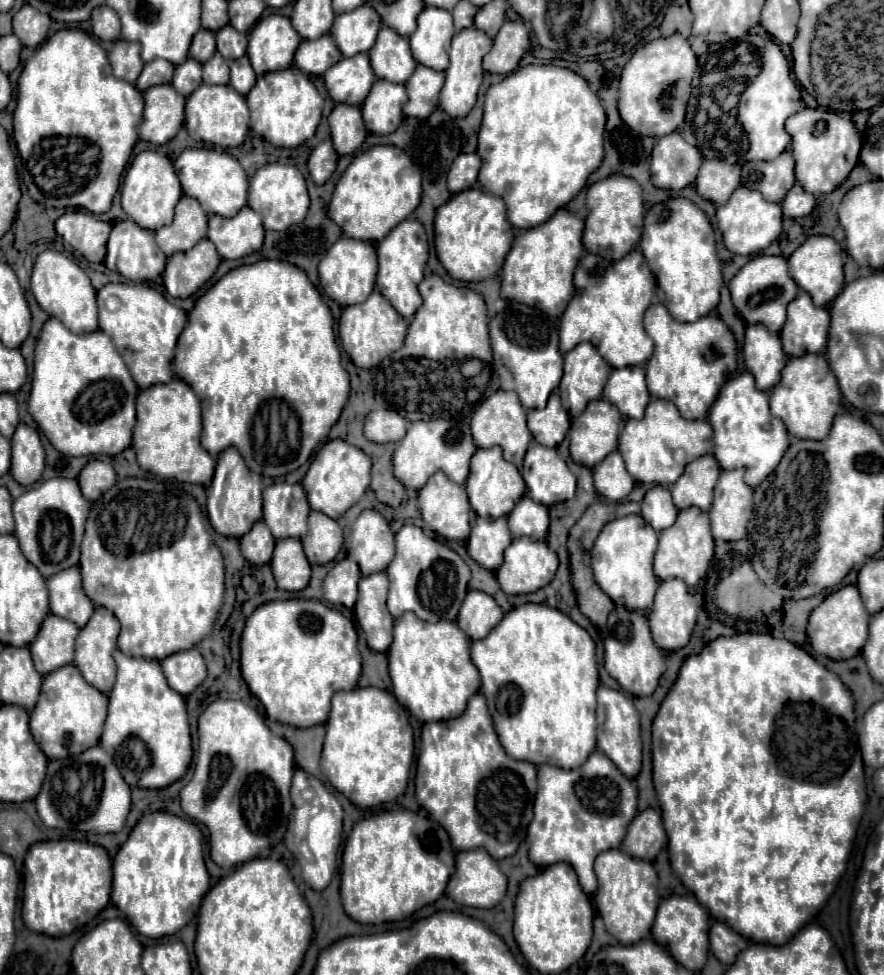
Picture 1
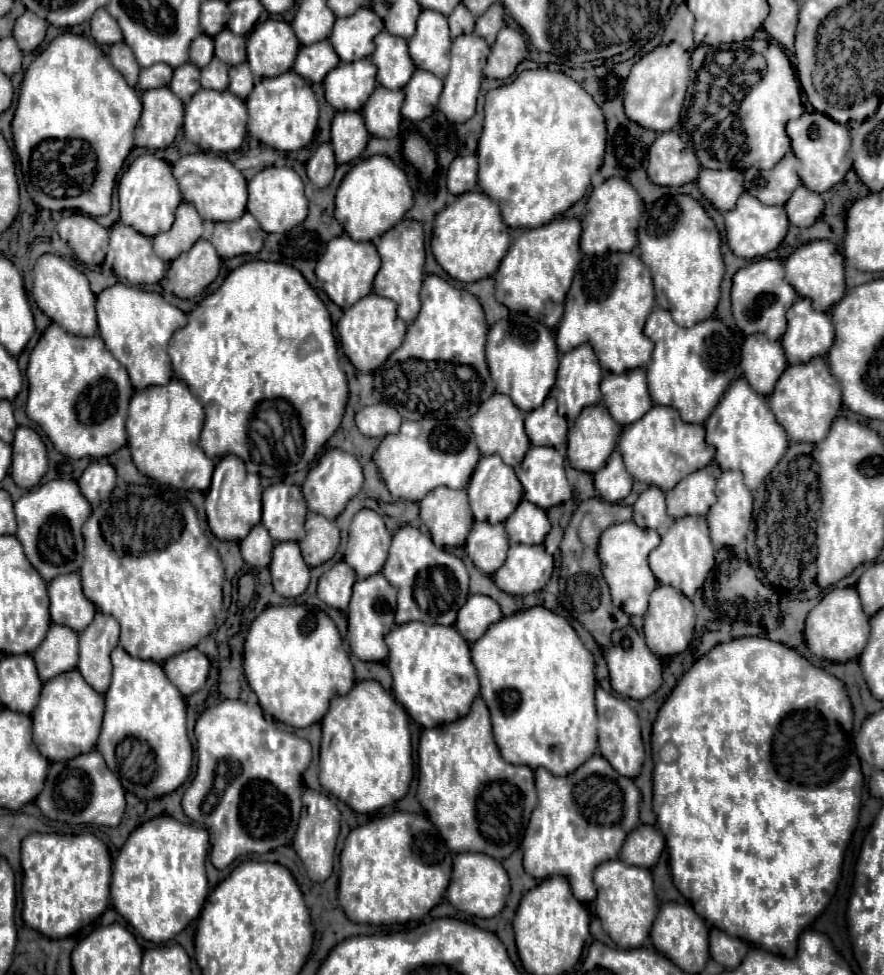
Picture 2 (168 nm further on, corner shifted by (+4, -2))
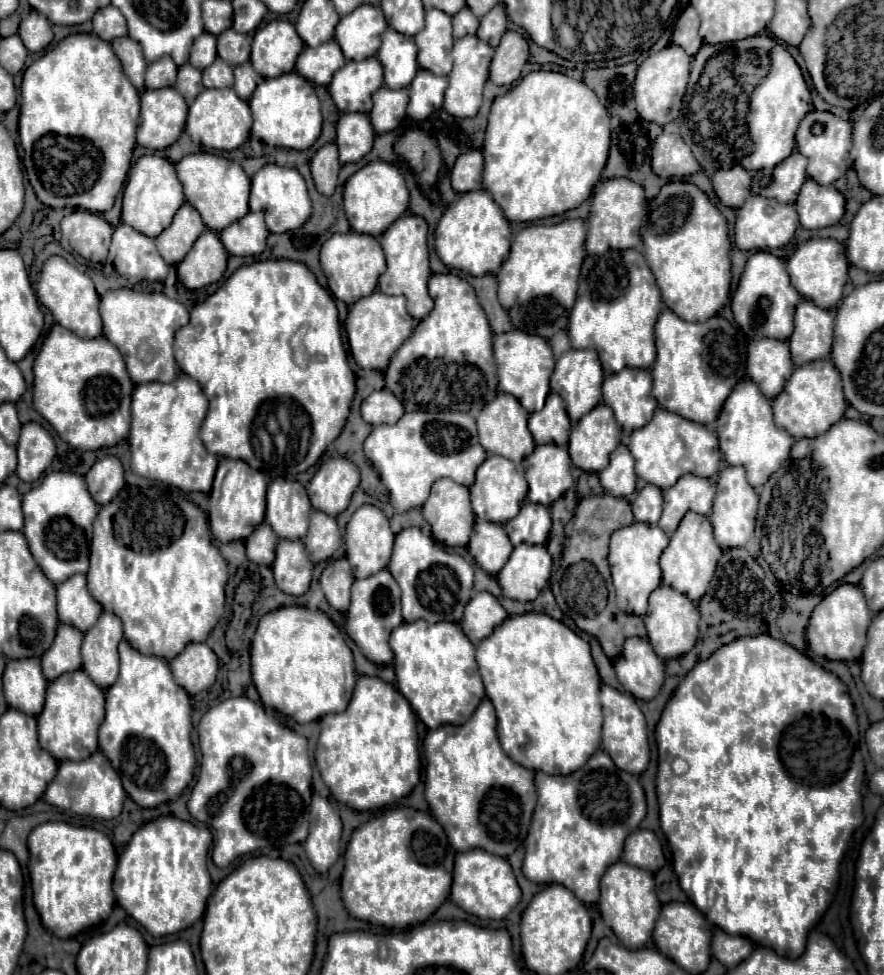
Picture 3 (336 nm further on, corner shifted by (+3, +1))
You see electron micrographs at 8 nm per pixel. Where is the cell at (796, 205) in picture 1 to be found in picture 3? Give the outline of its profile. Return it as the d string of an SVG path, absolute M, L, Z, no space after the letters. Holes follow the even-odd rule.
M806 180L796 202L800 224L808 230L836 224L844 214L844 196L834 186L820 186Z

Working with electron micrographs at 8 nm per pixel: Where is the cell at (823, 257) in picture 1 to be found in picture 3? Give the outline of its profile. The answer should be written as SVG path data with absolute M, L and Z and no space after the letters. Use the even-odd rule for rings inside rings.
M812 238L796 248L796 252L788 258L786 270L790 276L790 284L808 300L814 300L818 308L836 308L844 296L844 288L848 282L848 258L844 244L832 238Z

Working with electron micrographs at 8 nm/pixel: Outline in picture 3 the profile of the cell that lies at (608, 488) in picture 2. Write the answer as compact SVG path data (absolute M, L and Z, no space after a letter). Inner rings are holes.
M620 444L610 454L610 464L598 474L600 484L612 496L630 496L636 490L636 474L634 474L634 458L630 450Z

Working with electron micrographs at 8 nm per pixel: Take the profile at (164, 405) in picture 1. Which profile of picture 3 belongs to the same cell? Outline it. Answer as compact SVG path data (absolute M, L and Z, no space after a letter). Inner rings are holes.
M186 376L172 384L146 382L136 386L132 394L130 452L132 470L148 480L160 480L184 492L204 492L212 488L216 472L216 456L202 448L198 436L202 420L208 412L208 400L196 380Z

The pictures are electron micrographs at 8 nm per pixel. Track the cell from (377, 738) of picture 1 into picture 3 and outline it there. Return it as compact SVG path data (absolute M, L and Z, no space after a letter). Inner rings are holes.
M358 676L352 700L348 708L340 714L326 714L320 720L320 738L316 748L316 764L324 784L330 788L338 802L350 804L354 810L384 808L412 792L420 780L420 754L418 754L418 734L416 716L408 700L388 682L374 676Z

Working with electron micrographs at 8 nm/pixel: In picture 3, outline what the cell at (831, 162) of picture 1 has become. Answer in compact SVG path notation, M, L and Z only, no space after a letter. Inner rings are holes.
M812 110L798 124L796 146L798 152L808 158L808 168L806 168L808 176L822 186L830 186L844 174L844 162L852 148L852 122L842 120L832 112Z

